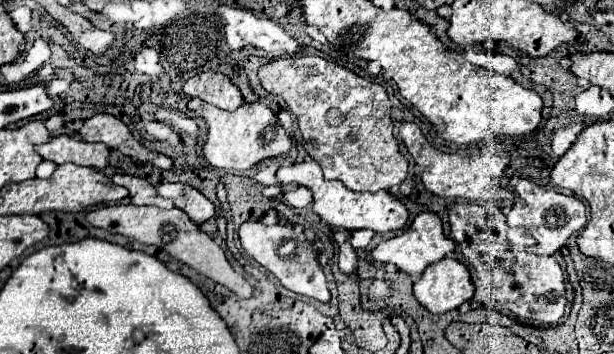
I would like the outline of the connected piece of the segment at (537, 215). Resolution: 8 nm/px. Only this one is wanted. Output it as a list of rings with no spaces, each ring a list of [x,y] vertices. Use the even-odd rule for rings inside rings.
[[[511,177],[509,181],[511,189],[519,195],[517,203],[513,205],[513,209],[507,215],[507,223],[509,227],[523,227],[527,229],[527,235],[535,239],[533,245],[533,253],[537,255],[553,255],[559,249],[563,249],[567,245],[567,239],[575,233],[579,233],[585,223],[587,223],[587,211],[585,211],[585,203],[573,195],[563,195],[557,191],[549,191],[543,189],[535,183],[531,183],[529,179],[521,179],[521,177]]]

